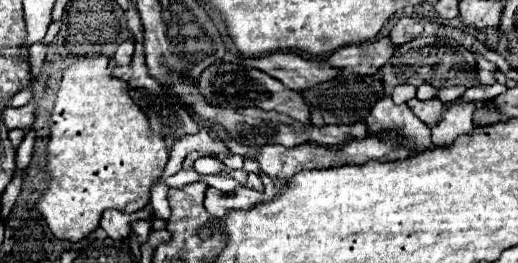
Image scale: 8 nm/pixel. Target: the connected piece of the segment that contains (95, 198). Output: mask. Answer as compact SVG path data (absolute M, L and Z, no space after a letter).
M81 57L77 63L63 71L63 79L57 91L51 133L47 137L45 173L49 175L49 187L43 191L35 207L47 221L53 235L71 243L81 241L91 231L95 231L105 209L135 213L149 205L151 185L163 175L169 159L163 137L151 131L145 113L131 101L127 83L113 77L116 66L115 61L109 57Z

